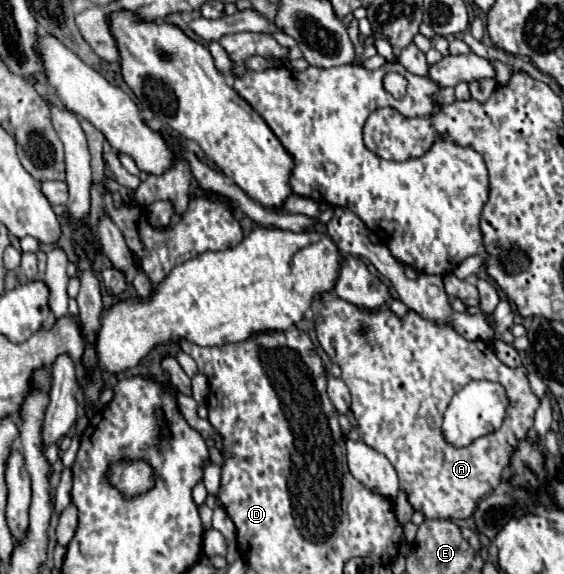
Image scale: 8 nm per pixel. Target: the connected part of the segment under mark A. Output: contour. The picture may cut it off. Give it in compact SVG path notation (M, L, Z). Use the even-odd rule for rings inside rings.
M324 294L320 302L314 302L312 310L316 314L318 342L330 356L330 360L342 368L342 380L350 388L352 412L358 422L360 438L392 462L400 478L400 490L408 494L412 508L424 512L426 518L470 518L478 500L484 494L490 494L490 488L494 490L496 484L502 480L512 450L522 438L526 438L528 430L534 424L538 398L530 390L526 368L508 368L496 358L490 344L478 346L476 342L468 342L460 334L456 334L452 326L436 326L434 322L420 318L412 310L404 318L398 318L388 308L364 310L338 298L336 294ZM474 378L486 378L502 384L512 406L498 432L474 440L468 448L454 448L442 438L442 414L452 396Z

